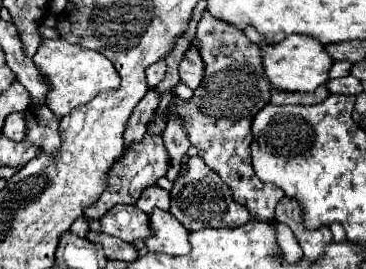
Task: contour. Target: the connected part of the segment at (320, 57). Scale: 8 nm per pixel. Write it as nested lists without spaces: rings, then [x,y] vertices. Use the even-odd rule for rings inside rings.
[[[253,27],[244,31],[247,38],[257,44],[263,50],[263,66],[265,76],[269,78],[271,86],[285,92],[313,92],[319,84],[325,84],[329,80],[331,70],[331,56],[327,56],[327,50],[319,40],[313,40],[313,36],[287,36],[283,42],[275,46],[267,46],[265,39]]]

